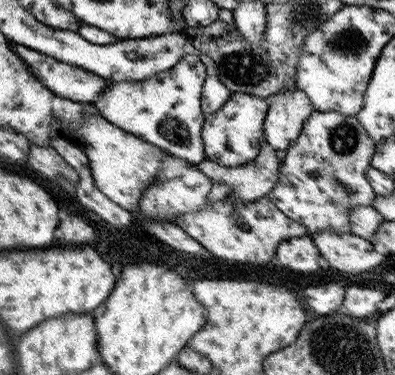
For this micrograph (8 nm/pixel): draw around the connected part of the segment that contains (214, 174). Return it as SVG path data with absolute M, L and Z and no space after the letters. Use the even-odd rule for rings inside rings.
M264 138L255 159L235 167L223 167L207 158L202 159L196 168L206 175L210 182L217 181L229 187L227 194L234 202L252 202L266 196L278 182L280 161L275 156L275 149Z

